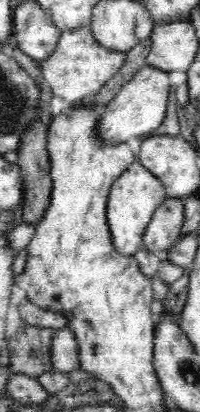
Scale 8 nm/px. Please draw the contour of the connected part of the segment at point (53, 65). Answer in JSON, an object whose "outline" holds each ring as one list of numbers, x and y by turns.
{"outline":[[89,25,62,32,55,51,40,62,41,78,52,89,52,95,72,103,79,103,95,95,123,68,127,52,105,49,92,34]]}

